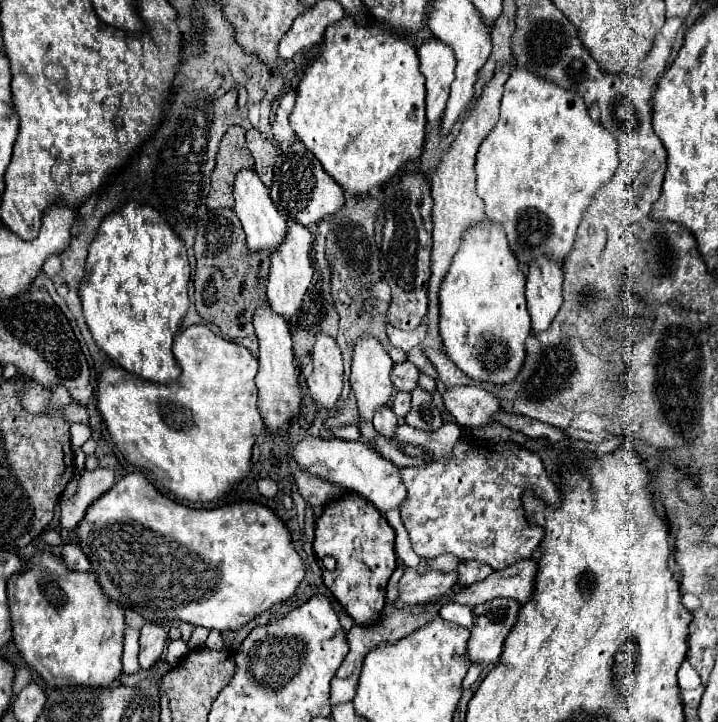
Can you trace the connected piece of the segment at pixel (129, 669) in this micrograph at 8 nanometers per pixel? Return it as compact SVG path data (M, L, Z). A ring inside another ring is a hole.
M132 627L126 629L126 643L124 643L124 657L122 657L124 673L134 675L134 673L140 671L140 665L138 665L138 641L128 639L128 633L138 633L138 629L132 629Z

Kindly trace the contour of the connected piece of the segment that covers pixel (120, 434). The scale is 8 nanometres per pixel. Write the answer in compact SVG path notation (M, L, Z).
M192 325L184 331L180 331L174 339L174 355L176 355L176 361L180 363L182 367L182 375L176 383L172 385L158 385L158 383L146 383L126 371L122 371L120 367L106 367L100 377L98 377L98 409L102 413L102 419L116 443L116 447L120 449L120 453L124 455L126 461L130 461L132 465L136 465L140 471L144 471L148 477L156 479L156 487L164 489L166 493L170 493L176 501L184 503L184 505L190 505L190 507L212 507L212 505L218 505L222 503L248 475L250 475L250 459L252 459L252 447L256 443L256 437L264 431L264 425L262 425L262 419L260 419L260 413L258 413L258 407L256 407L256 401L258 401L258 389L256 389L256 383L254 383L254 377L258 373L258 359L244 347L244 345L238 345L238 343L230 343L218 335L214 335L206 325Z

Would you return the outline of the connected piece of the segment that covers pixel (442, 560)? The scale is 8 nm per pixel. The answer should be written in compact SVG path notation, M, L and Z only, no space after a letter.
M440 555L440 557L436 557L436 559L430 559L428 563L426 563L426 567L428 569L438 569L438 571L456 571L458 569L458 565L460 565L462 561L454 555Z

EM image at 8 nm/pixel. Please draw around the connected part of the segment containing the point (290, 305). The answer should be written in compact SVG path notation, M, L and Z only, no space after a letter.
M290 223L286 243L278 251L272 253L272 265L270 265L270 279L268 279L268 301L276 315L282 315L286 321L290 321L302 307L304 295L308 291L308 285L312 281L314 269L310 261L310 249L312 249L312 235L310 231L300 223Z

